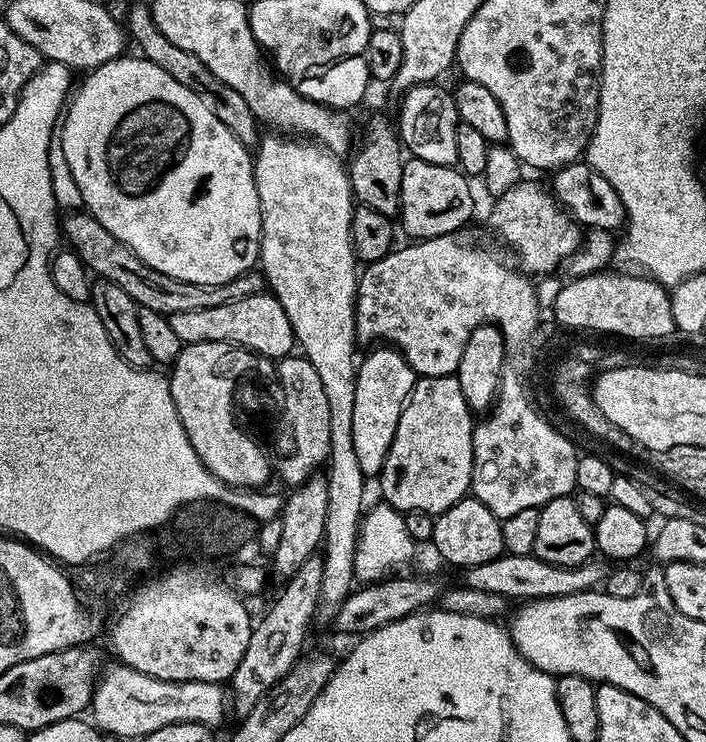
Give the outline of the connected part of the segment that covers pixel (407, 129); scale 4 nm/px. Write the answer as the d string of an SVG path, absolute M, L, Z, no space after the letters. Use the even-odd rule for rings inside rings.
M439 83L419 84L417 88L404 93L400 104L400 124L398 123L398 135L401 145L408 148L417 160L434 162L435 164L456 164L458 150L456 148L454 134L456 126L460 123L460 116L456 112L456 101L453 93L444 88L439 88Z

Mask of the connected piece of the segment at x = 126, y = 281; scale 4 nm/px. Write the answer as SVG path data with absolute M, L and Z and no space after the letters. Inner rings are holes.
M86 210L69 211L63 217L62 236L65 241L69 240L72 243L69 244L71 251L78 254L78 258L93 277L114 282L114 286L126 290L126 294L130 294L130 298L134 298L134 302L141 309L154 310L163 316L170 317L190 310L210 310L213 306L226 306L226 302L238 302L242 298L259 296L266 288L264 274L259 270L244 272L238 278L221 284L199 284L170 278L170 274L162 274L162 270L154 270L154 266L146 266L146 262L142 262L142 258L138 258L138 254L134 254L134 250L130 250L130 246L118 242L118 238L114 238L114 234L110 234L110 230L106 230L106 226L102 226L102 222L95 220Z

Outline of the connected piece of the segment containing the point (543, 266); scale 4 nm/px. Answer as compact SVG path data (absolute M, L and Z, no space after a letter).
M528 178L510 186L502 195L495 197L488 224L496 231L496 236L516 255L515 263L521 272L532 278L543 278L555 273L556 267L567 262L579 250L582 228L577 224L560 201L547 187Z

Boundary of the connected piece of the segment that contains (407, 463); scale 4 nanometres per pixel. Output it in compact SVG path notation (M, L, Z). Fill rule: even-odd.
M456 375L440 377L421 376L412 387L412 395L404 404L398 418L398 430L394 430L394 442L390 454L386 454L384 469L378 483L383 503L400 513L430 512L439 514L469 495L472 486L472 431L474 413L462 394L462 386Z

